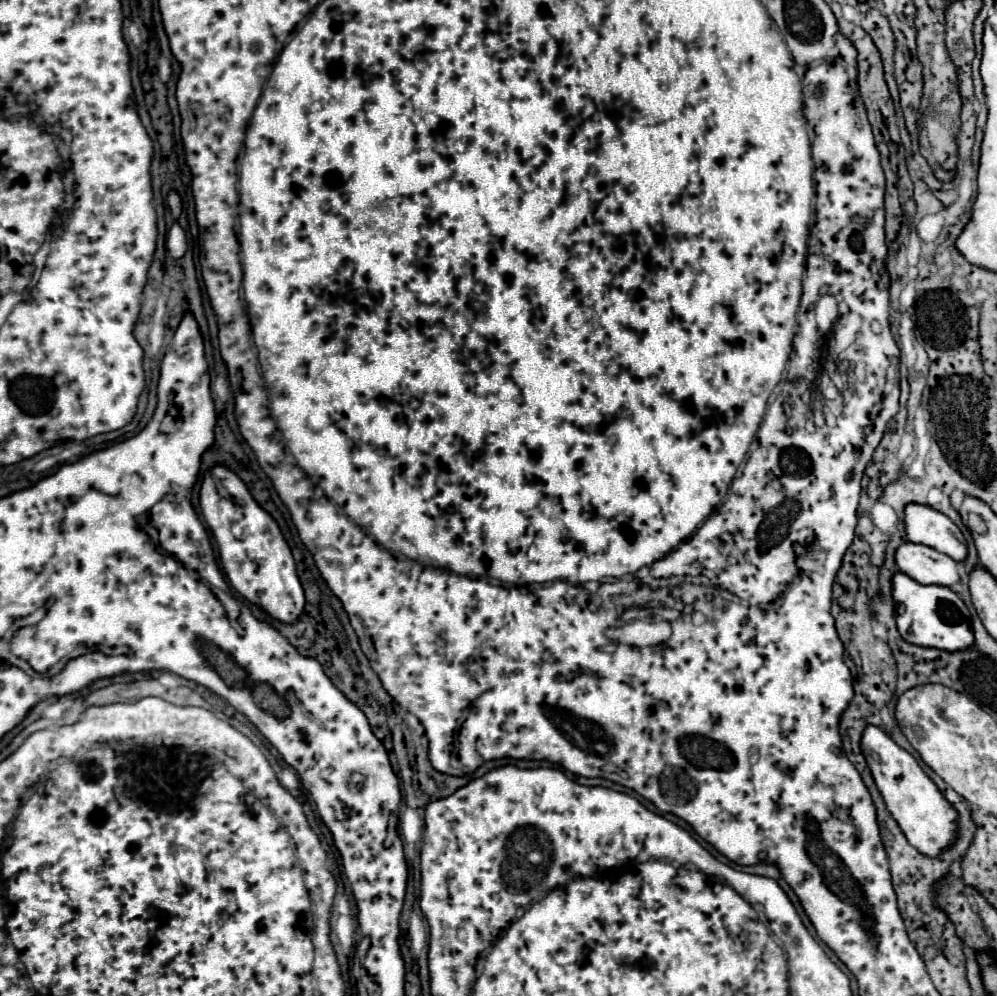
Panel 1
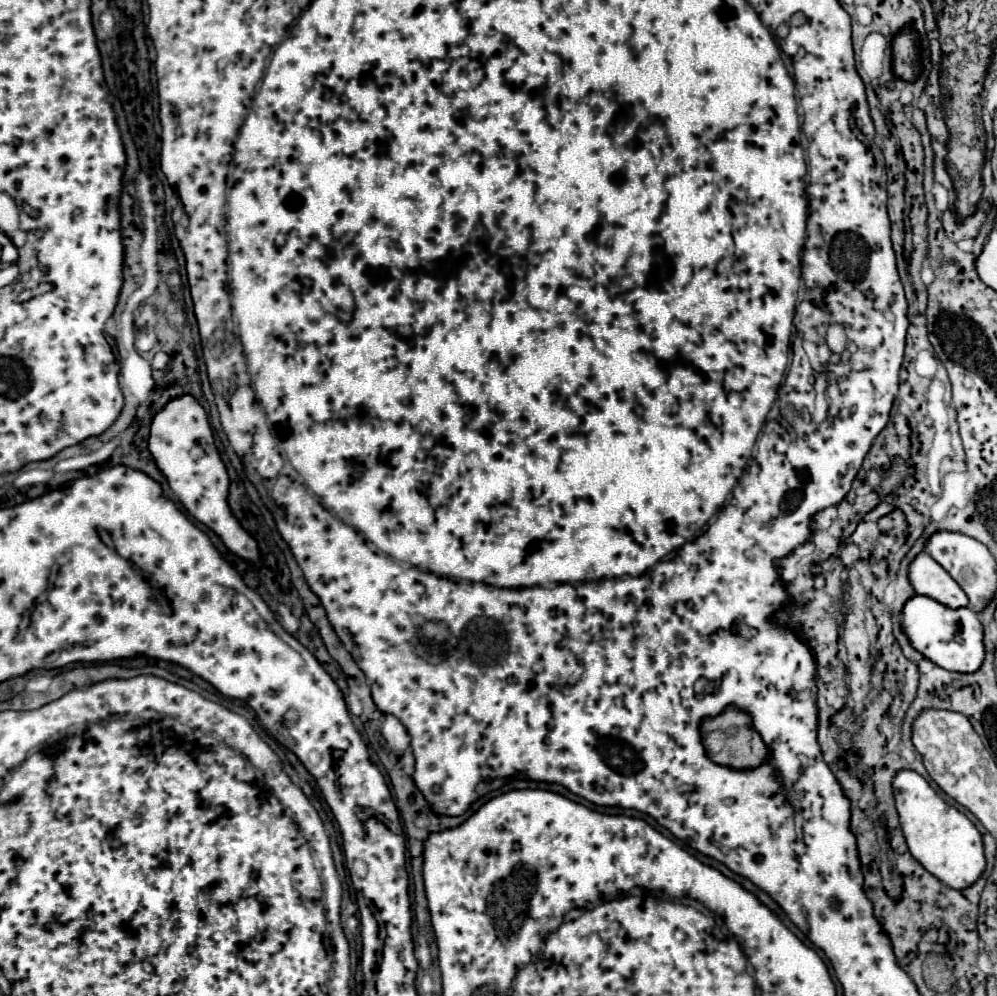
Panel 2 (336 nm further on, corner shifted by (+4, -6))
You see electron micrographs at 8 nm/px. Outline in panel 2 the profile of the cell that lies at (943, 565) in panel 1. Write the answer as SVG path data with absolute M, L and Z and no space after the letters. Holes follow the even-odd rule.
M920 553L910 563L910 583L918 595L930 597L950 609L968 607L968 597L962 587L928 553Z

